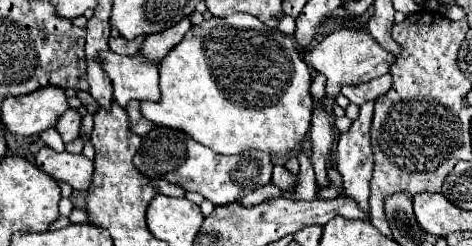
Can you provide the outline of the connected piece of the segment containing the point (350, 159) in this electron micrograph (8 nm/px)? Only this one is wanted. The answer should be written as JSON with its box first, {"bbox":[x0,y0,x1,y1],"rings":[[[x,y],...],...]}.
{"bbox":[335,102,373,212],"rings":[[[367,102],[361,106],[359,118],[351,124],[351,128],[343,134],[339,134],[337,150],[335,150],[335,168],[339,170],[343,178],[343,188],[349,198],[353,198],[363,212],[369,212],[369,180],[373,174],[373,154],[371,154],[371,142],[369,142],[369,126],[373,118],[373,102]]]}

